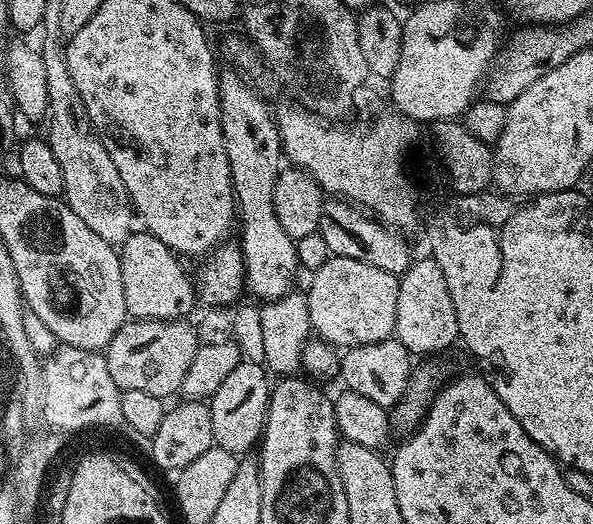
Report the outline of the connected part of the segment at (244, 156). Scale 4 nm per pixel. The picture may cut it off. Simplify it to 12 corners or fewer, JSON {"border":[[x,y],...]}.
{"border":[[235,70],[219,119],[252,299],[296,284],[273,208],[279,123]]}

